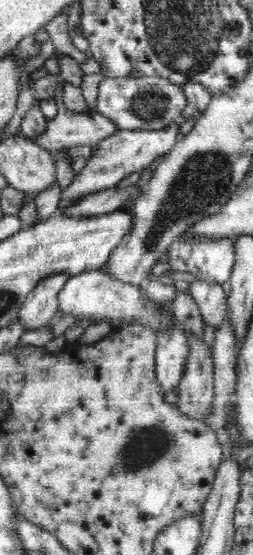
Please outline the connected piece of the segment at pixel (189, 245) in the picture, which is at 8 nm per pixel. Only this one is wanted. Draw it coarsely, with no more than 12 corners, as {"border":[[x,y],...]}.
{"border":[[175,239],[166,250],[174,273],[230,281],[234,242]]}

